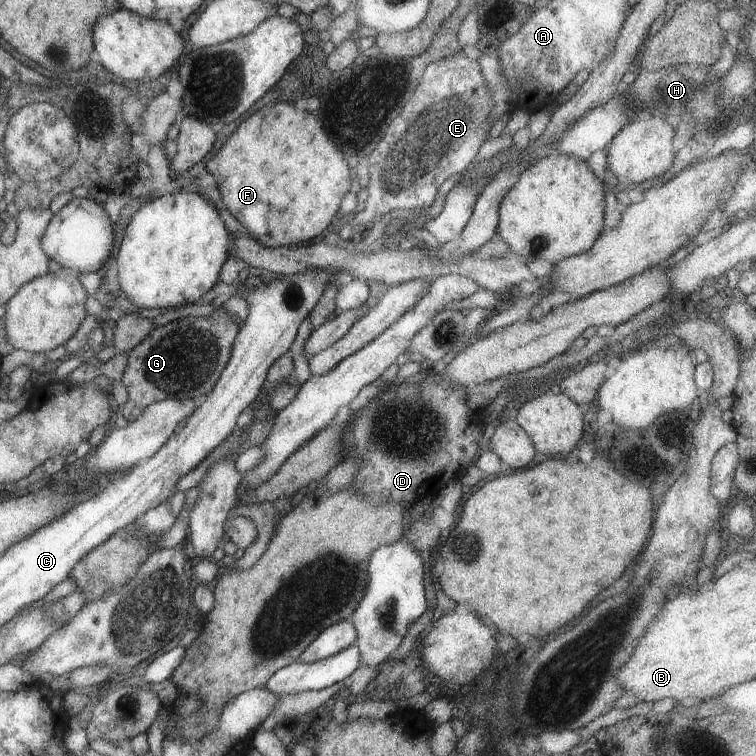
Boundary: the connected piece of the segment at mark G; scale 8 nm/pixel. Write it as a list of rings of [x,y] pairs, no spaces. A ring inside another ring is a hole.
[[[214,308],[207,317],[181,317],[163,325],[153,327],[149,336],[138,342],[128,353],[125,370],[120,382],[125,386],[127,399],[121,407],[121,414],[127,422],[133,422],[149,404],[167,399],[202,400],[215,386],[220,372],[225,368],[231,354],[231,347],[239,329],[240,320],[235,314],[223,308]]]

